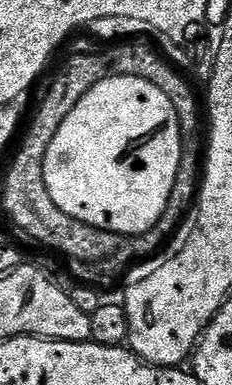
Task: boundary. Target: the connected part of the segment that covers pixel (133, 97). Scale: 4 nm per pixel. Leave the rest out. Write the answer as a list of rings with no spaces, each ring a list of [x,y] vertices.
[[[107,75],[100,83],[96,83],[96,87],[92,87],[92,91],[88,91],[88,95],[84,95],[84,99],[80,99],[80,103],[76,103],[76,107],[72,107],[72,115],[68,115],[64,123],[60,123],[60,131],[56,131],[56,139],[52,139],[52,144],[48,147],[48,155],[44,155],[44,183],[48,187],[48,195],[52,195],[52,203],[56,203],[60,211],[72,215],[72,219],[80,223],[88,223],[92,227],[100,227],[109,233],[116,233],[122,239],[126,237],[137,239],[142,234],[150,233],[164,215],[171,201],[172,191],[178,185],[176,175],[181,167],[182,151],[182,125],[178,122],[176,107],[172,107],[168,95],[160,91],[160,87],[148,83],[148,79]]]

